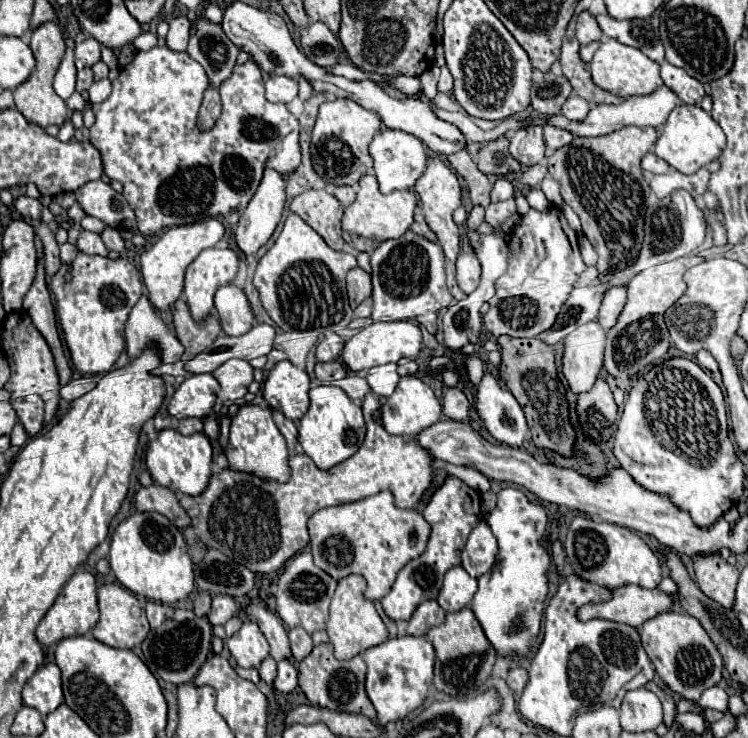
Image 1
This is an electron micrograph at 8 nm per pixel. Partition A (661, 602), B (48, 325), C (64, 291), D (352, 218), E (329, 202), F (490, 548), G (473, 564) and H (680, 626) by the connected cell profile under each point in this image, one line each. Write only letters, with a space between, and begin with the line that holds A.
A
B
C
D
E
F G
H

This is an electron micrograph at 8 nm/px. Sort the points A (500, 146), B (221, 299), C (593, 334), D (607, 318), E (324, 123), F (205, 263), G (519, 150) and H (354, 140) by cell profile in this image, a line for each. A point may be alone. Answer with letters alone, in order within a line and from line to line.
A
B
C
D
E H
F
G

